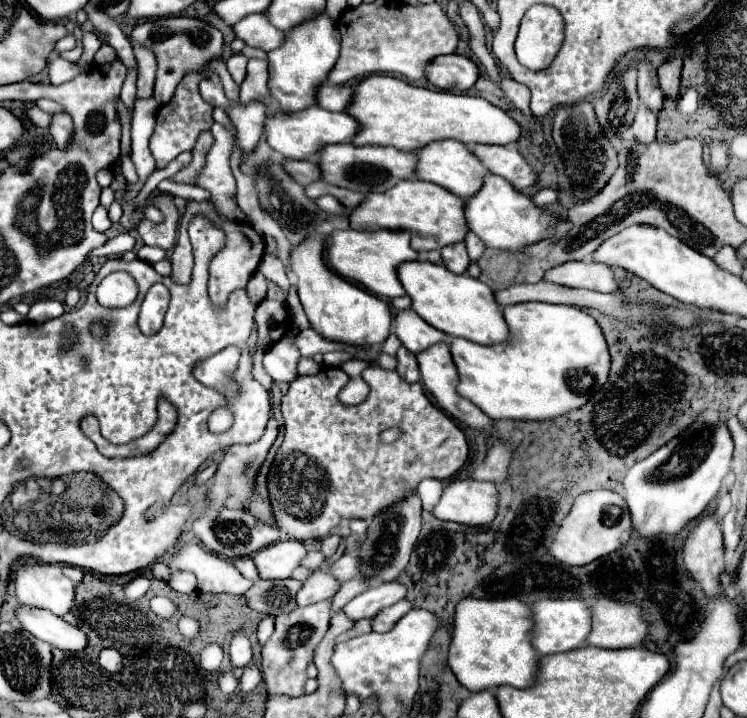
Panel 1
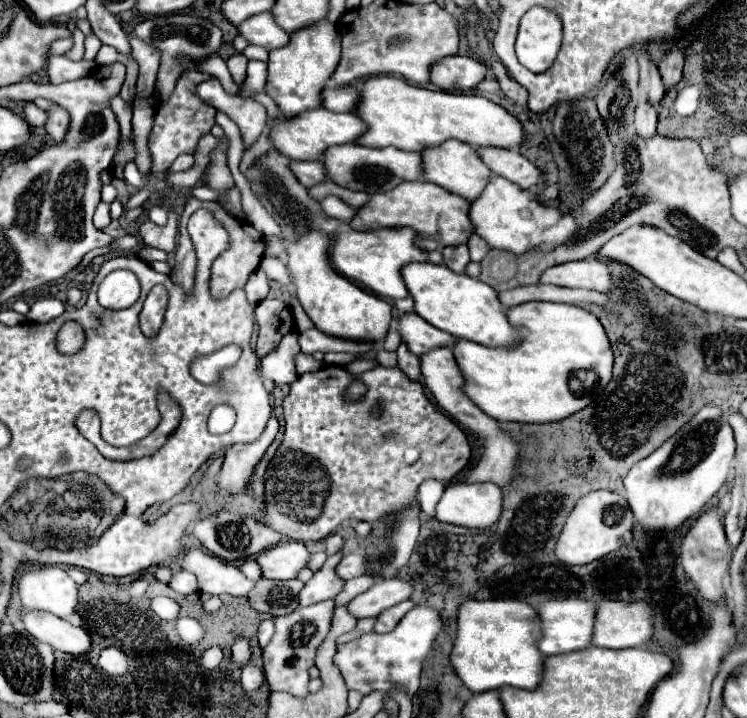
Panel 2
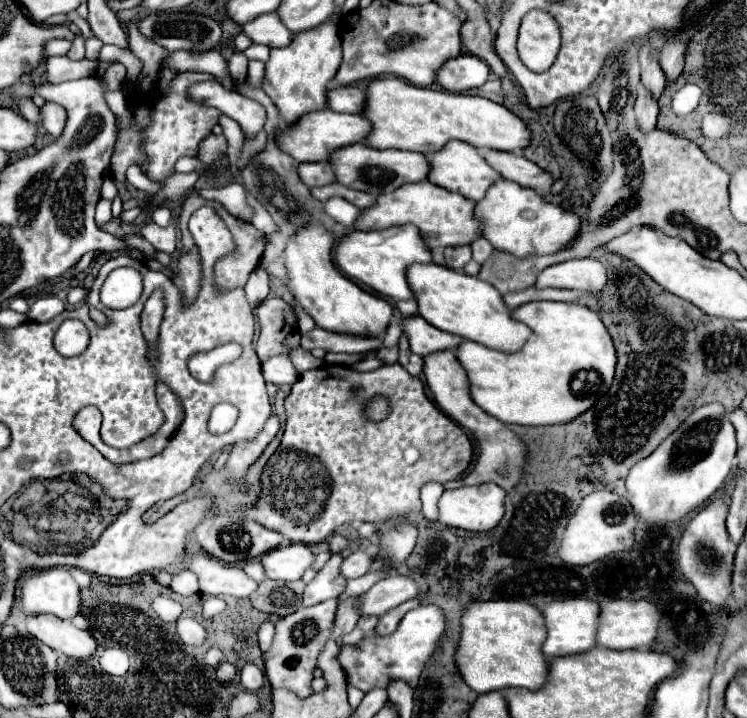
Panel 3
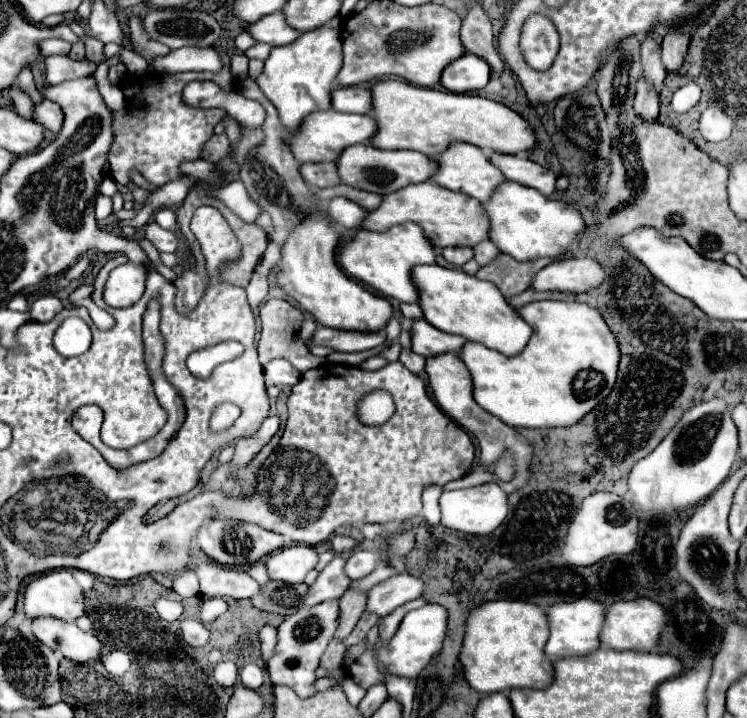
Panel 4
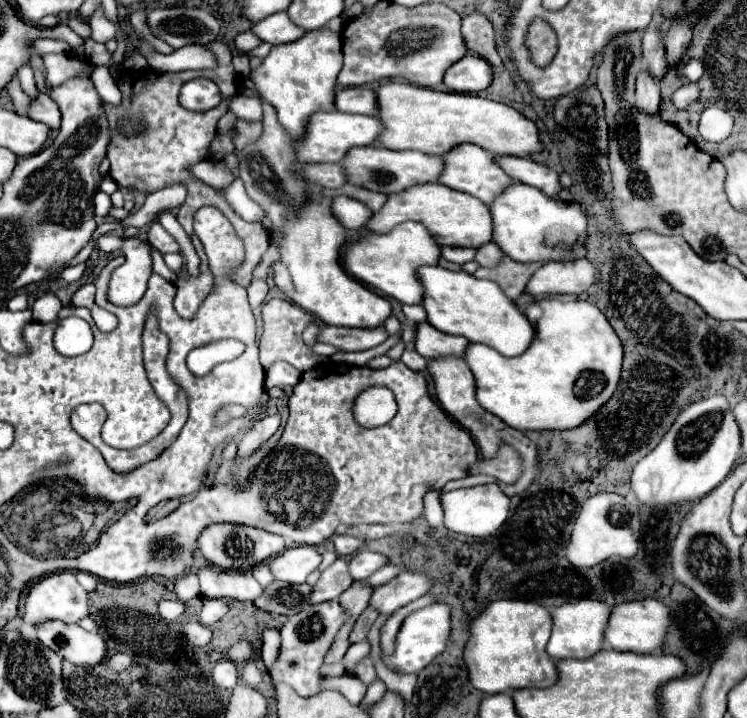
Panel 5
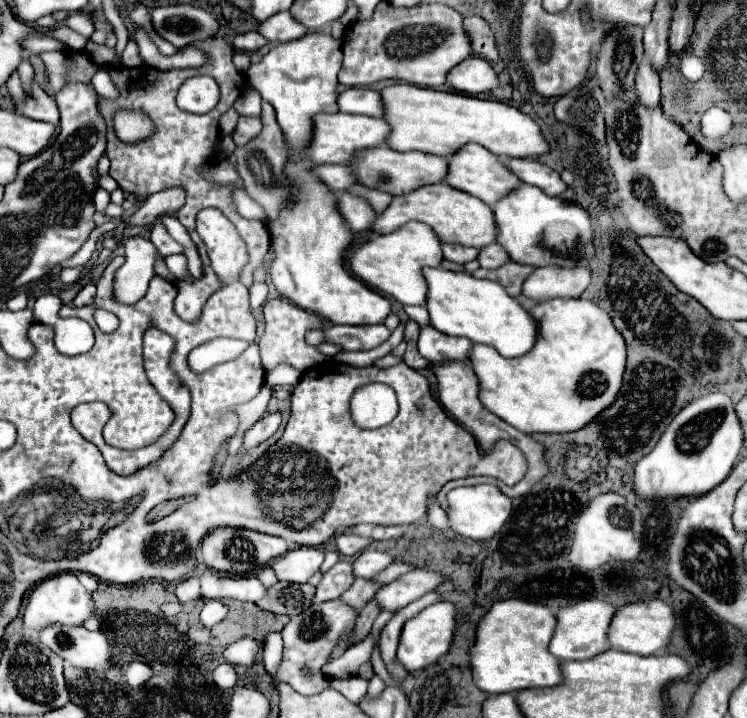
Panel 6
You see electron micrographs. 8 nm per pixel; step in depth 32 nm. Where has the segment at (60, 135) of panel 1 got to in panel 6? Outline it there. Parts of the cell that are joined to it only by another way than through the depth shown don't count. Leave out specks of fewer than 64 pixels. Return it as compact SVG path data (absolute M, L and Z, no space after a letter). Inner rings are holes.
M34 82L34 90L32 94L26 98L26 102L22 104L20 112L32 120L40 120L40 122L50 122L50 124L60 124L60 112L58 106L54 102L52 96L48 96L36 82Z

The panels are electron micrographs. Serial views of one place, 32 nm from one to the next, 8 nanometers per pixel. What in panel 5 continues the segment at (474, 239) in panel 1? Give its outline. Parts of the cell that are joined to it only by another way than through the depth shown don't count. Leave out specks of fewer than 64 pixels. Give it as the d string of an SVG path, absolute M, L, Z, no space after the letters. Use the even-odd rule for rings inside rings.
M488 242L488 244L482 244L480 248L476 248L476 262L480 266L492 266L496 264L500 258L504 256L504 252L500 248L496 248L494 242Z

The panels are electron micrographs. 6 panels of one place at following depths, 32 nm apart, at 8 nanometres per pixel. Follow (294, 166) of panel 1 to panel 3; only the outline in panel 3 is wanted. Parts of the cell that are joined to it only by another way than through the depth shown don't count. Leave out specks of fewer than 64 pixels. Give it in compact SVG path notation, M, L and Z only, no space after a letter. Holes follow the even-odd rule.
M302 162L296 166L296 172L308 188L334 182L334 174L332 174L328 162Z

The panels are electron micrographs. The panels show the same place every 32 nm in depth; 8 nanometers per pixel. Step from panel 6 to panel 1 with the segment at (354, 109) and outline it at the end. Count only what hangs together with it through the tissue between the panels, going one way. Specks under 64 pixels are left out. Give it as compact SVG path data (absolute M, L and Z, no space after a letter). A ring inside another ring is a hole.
M322 84L320 90L316 92L316 104L324 110L332 112L344 112L344 108L350 104L352 98L352 86L342 84L342 86L330 86Z

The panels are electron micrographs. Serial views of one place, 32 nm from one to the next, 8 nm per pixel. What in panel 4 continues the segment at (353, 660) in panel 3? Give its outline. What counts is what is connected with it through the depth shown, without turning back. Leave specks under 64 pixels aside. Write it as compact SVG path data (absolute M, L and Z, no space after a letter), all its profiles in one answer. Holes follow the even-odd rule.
M426 604L418 610L408 612L402 620L402 624L398 626L396 634L388 642L378 640L376 646L366 642L366 650L356 660L350 660L350 656L346 652L344 666L348 668L348 676L364 690L368 690L370 686L376 686L376 684L384 684L384 672L416 680L420 676L422 668L430 662L430 658L442 650L444 636L446 636L446 610L440 608L438 604Z

